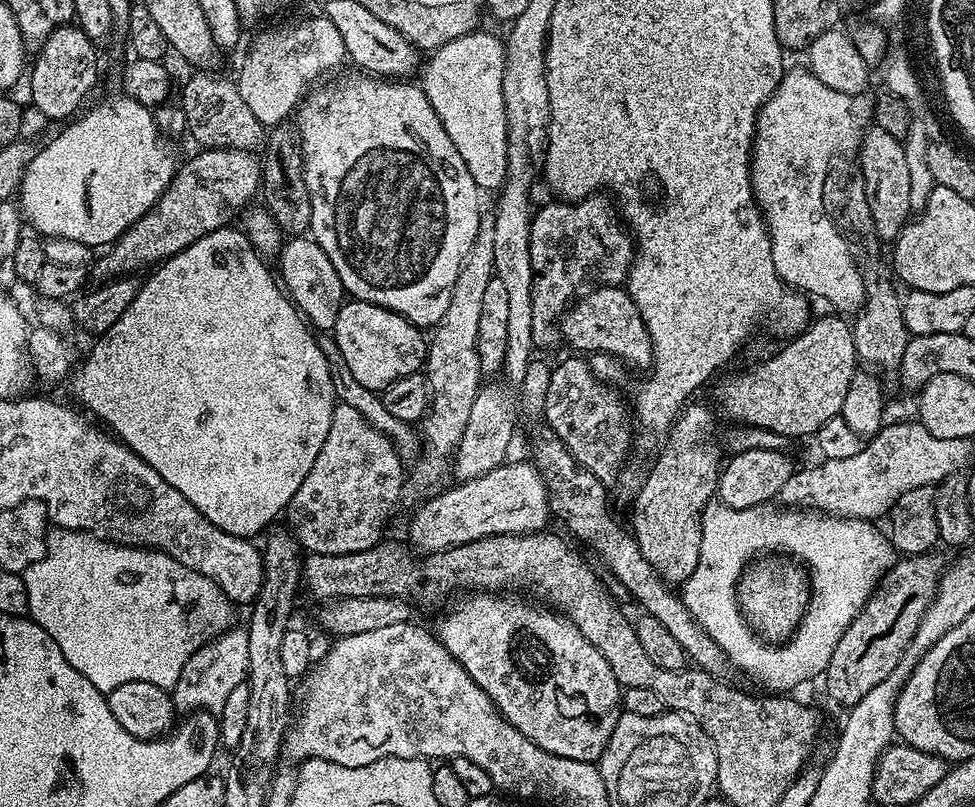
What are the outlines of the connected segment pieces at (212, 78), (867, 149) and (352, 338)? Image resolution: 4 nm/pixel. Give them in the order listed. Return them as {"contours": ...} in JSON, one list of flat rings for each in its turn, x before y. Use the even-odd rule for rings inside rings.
{"contours":[[[196,70,193,76,184,84,184,89,180,92,178,103,184,110,186,118,186,132,190,137,200,143,201,149,206,148,247,148,256,150,263,145,266,139,266,128,258,122,258,118,254,118,254,113,250,111,250,106,246,106,246,102,242,102,242,94,237,90,235,83,231,79,228,80,224,76,215,76,212,70]],[[872,126,865,132,858,149,858,167,866,178,876,176,876,188,871,189,872,217,874,218,874,233,877,237,888,242,895,241,913,215,910,206,910,173,906,166,906,154,901,140,894,138,894,134]],[[355,298,345,299,338,310,334,339,344,365,362,386,383,390,398,378,417,375,425,367,428,340,425,333,404,316,377,304]]]}

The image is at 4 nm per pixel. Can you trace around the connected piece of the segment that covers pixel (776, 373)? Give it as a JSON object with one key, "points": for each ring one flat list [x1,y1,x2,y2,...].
{"points":[[828,315,832,316,824,316,821,320,813,319,805,331,791,337,785,343,788,345,777,356,772,356,769,360,746,369,745,372,734,373,717,386,716,400,732,422,750,427,765,427,766,430,789,438,812,438,819,428,830,422,830,418,840,415,842,402,846,402,846,394,850,390,850,382,856,377,858,361,851,323,843,315]]}

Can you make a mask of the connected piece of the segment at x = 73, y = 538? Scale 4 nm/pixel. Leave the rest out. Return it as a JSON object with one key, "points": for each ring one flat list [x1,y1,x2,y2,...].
{"points":[[53,531,48,538,46,554,41,560,34,562,34,566,30,566,22,575,28,595,28,616,40,624,42,630,46,630,50,638,54,638,54,642,58,642,58,650,62,650,66,662,70,662,70,666,74,666,74,670,78,670,82,678,88,679,93,686,98,686,98,690,105,694,112,692,118,686,123,686,125,682,154,682,154,686,172,689,178,682,178,674,182,674,182,666,190,662,193,654,203,644,208,644,227,632,234,624,233,601,228,599,228,595,213,580,198,574,198,570,190,570,182,566,182,562,170,558,164,552,147,548,129,548,127,544,114,544,110,540,100,540,88,532]]}

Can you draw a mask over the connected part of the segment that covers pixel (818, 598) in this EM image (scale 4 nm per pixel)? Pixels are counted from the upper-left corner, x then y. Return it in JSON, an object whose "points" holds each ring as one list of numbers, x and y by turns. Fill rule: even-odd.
{"points":[[719,502,709,503,702,518,702,550,700,561,682,586,684,605,694,614,696,621,722,646,733,669,741,668,752,680,761,684,761,689,772,694,788,694,799,684,807,680,823,677,828,671,828,663,834,654,834,646,842,642,842,634,854,622,859,612,864,611,867,602,884,577,892,570,898,559,898,553,892,547,892,541,876,529,875,523,866,520,849,520,839,516,830,516,815,510,785,510,775,503,759,504,746,510,734,510],[759,552,789,552,800,560,805,560,806,572,811,577,811,600,808,610,802,618,796,633,784,643,765,642,746,621,737,600,737,584,745,575,744,567,748,560,755,558]]}

